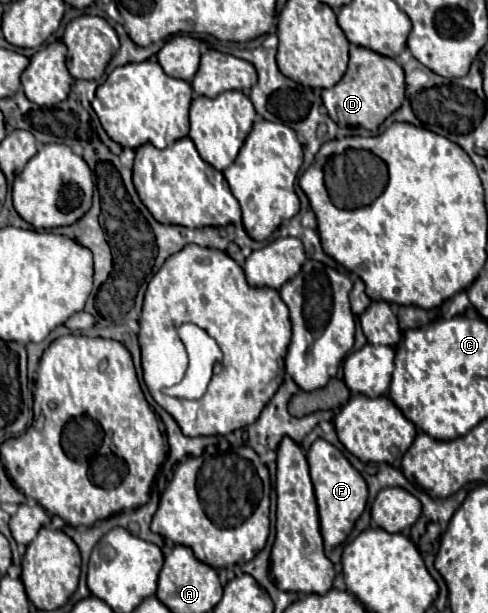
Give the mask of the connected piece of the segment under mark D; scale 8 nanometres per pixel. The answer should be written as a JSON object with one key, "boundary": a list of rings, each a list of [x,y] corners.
{"boundary":[[[351,45],[349,51],[349,67],[343,79],[321,93],[323,105],[327,107],[329,117],[339,127],[365,127],[369,131],[377,131],[379,125],[401,107],[405,99],[405,77],[401,65],[385,55],[379,55],[367,47]]]}

